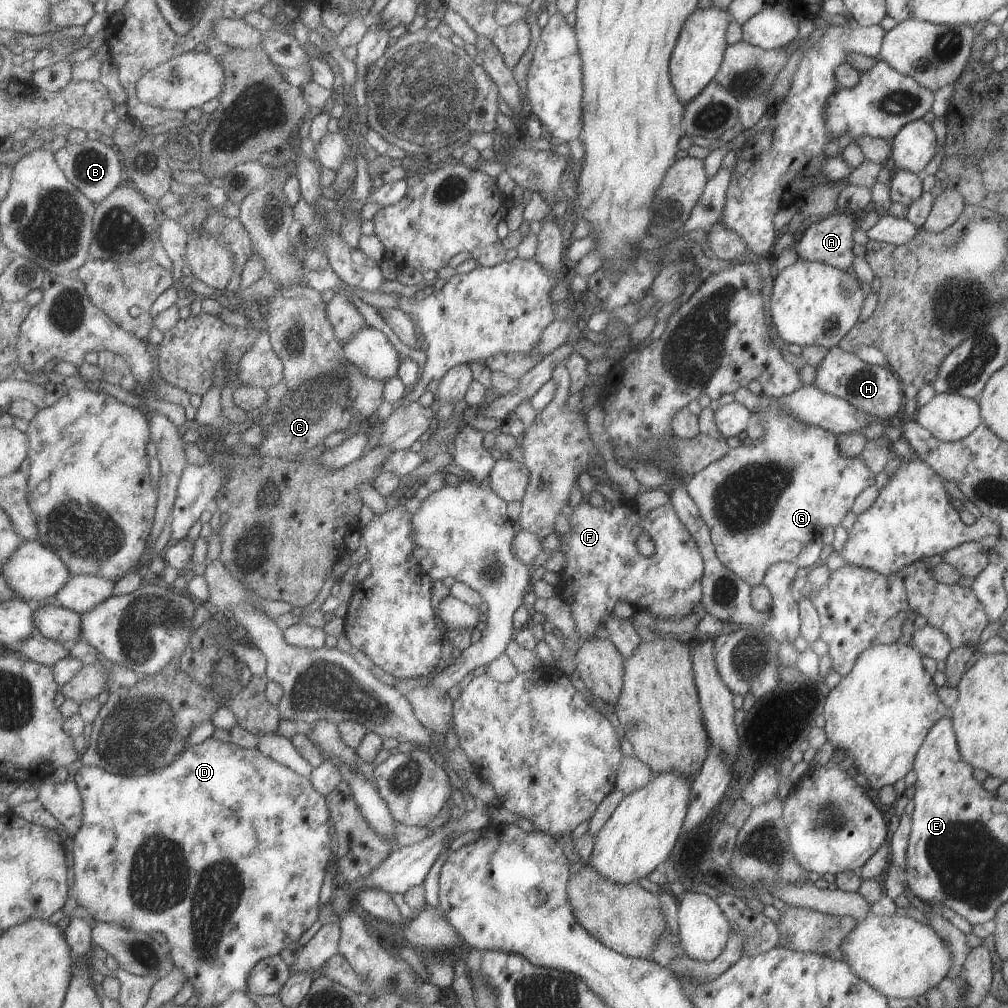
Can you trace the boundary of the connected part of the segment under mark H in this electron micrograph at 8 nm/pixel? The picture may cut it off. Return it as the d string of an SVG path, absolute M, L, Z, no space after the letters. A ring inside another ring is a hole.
M838 346L829 349L827 356L821 360L815 372L813 386L819 388L821 392L849 402L857 410L861 410L869 416L875 416L881 421L888 419L895 422L904 405L899 382L888 368L866 364L855 354L844 352Z

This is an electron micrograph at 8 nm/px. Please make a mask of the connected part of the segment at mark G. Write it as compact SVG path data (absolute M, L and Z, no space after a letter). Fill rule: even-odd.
M760 393L759 398L757 398L757 406L755 406L752 415L756 421L763 426L763 436L753 440L749 446L739 446L738 448L729 449L722 458L705 466L705 468L699 470L699 472L685 481L685 492L687 492L687 496L693 500L693 504L697 506L698 516L701 516L701 521L709 530L716 557L726 569L729 569L734 575L737 575L737 578L740 578L751 588L761 585L764 572L770 564L779 561L794 562L801 548L803 548L809 540L815 540L816 537L819 537L822 529L828 526L834 528L840 525L845 514L849 512L854 499L865 488L872 486L875 480L875 476L871 473L871 470L869 470L858 457L842 456L839 453L836 435L833 434L833 432L819 428L819 426L803 424L803 422L799 422L799 418L795 420L793 416L789 416L789 414L785 414L783 410L777 408L775 398L769 398L769 396Z

